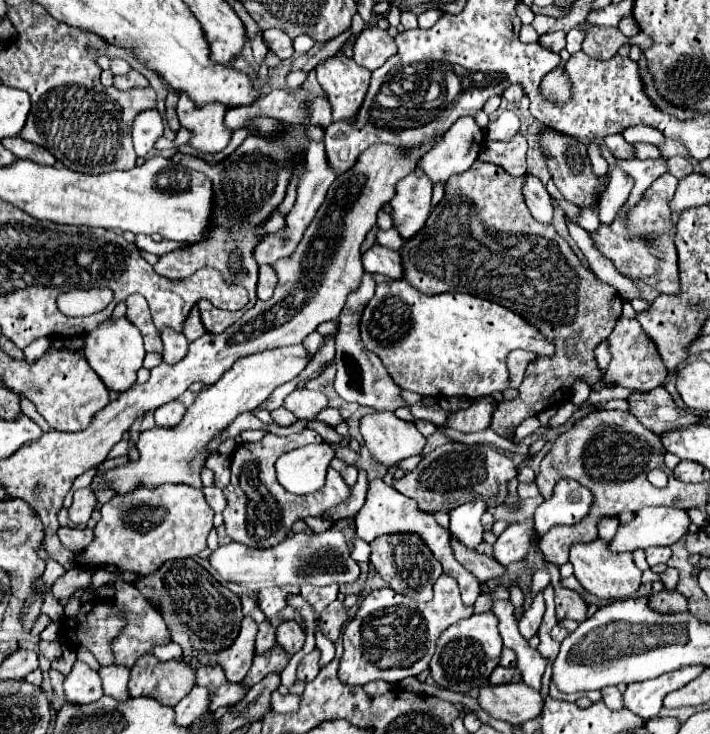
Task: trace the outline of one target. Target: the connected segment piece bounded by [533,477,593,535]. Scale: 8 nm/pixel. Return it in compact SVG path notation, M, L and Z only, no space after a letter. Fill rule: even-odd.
M563 477L553 489L551 499L537 507L533 521L539 535L545 535L547 529L555 525L573 525L589 515L589 507L593 505L593 493L581 483Z

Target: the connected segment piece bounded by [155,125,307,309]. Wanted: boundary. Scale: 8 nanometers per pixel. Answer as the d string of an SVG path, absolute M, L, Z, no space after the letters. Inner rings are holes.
M289 125L289 131L277 139L277 141L265 141L261 137L247 137L233 155L229 155L219 165L207 165L205 161L175 153L171 159L177 165L185 165L189 169L197 169L205 173L213 181L215 189L215 213L213 213L213 227L209 231L209 239L205 243L189 245L187 249L171 251L167 255L161 255L155 271L167 279L185 279L193 275L199 267L215 267L223 273L225 279L233 283L243 283L249 291L249 303L251 309L257 301L257 261L253 259L253 247L259 243L255 237L255 227L261 225L273 209L283 201L285 189L291 177L291 161L293 153L297 149L305 151L307 139L299 125ZM293 129L293 131L291 131Z

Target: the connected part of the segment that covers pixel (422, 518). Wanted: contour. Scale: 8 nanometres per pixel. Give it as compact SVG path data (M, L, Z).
M375 479L369 483L369 491L367 491L367 499L365 505L359 509L357 517L355 517L355 525L357 525L357 535L371 543L373 539L381 537L381 535L393 535L393 533L413 533L419 539L423 539L423 543L431 549L431 553L435 555L435 559L443 565L443 573L451 575L457 579L459 589L461 589L461 597L465 605L473 605L477 595L479 595L479 581L473 573L469 573L455 557L453 557L453 549L449 545L449 531L443 529L433 515L427 515L423 511L417 509L417 503L405 495L399 495L399 491L395 491L391 485L385 485L381 479Z

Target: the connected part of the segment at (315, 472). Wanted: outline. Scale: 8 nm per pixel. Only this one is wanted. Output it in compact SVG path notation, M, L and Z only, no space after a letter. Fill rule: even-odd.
M327 443L293 449L277 459L277 481L289 493L315 493L325 485L325 473L333 455L335 451Z

